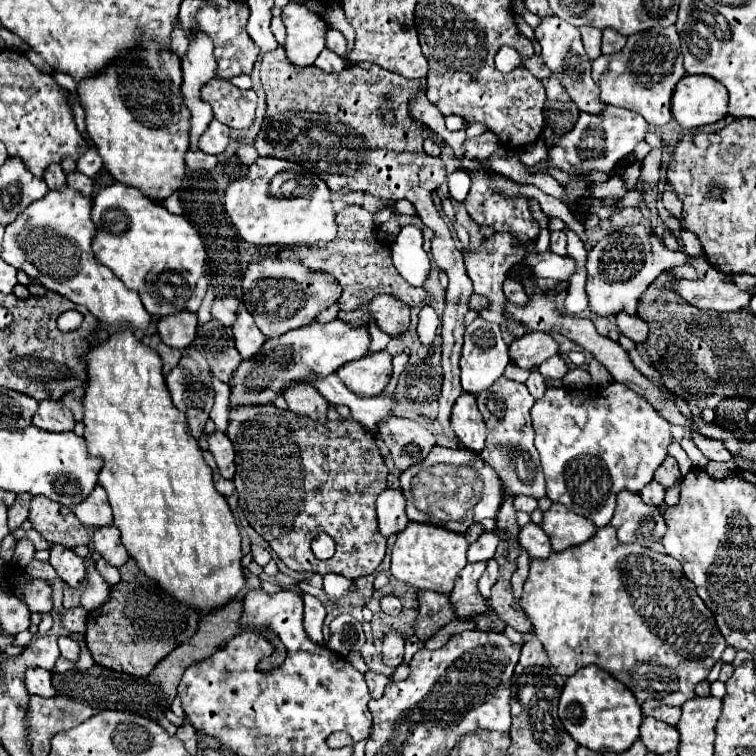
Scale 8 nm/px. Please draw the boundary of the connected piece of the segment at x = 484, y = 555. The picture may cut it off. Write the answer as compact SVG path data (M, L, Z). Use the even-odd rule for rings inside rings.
M485 531L475 543L469 545L467 551L467 561L469 563L479 563L479 561L489 561L495 555L499 537L495 531Z

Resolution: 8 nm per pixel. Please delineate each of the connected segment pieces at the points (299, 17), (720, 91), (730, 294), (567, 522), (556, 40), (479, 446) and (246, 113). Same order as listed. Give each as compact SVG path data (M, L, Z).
M287 3L281 19L287 27L285 51L289 61L299 67L313 65L317 55L325 49L327 23L305 3Z
M685 75L671 97L671 113L683 129L715 123L727 115L727 89L707 75Z
M709 269L705 279L701 281L673 279L671 287L685 301L691 301L697 307L717 311L737 311L741 305L747 305L753 297L753 293L741 291L735 283L727 283L723 279L723 273L717 269Z
M555 503L549 511L545 511L541 527L551 539L553 551L565 551L567 547L579 545L597 533L597 527L589 519L573 515L573 511L567 511L563 505Z
M557 15L543 17L541 23L535 27L535 37L543 49L543 63L551 69L551 73L561 81L561 85L567 89L571 99L577 103L581 111L587 113L599 113L603 111L603 101L599 99L597 85L591 79L591 61L583 49L579 29L569 25L567 21L559 19Z
M469 393L459 395L459 399L453 405L453 413L451 413L451 427L467 449L477 451L477 453L483 451L487 427L477 409L475 395L469 395Z
M211 79L201 87L201 99L213 107L215 119L231 129L247 129L255 119L251 89L237 89L223 79Z

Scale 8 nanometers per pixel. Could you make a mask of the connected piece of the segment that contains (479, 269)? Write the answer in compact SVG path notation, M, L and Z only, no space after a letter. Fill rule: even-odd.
M509 231L505 233L495 233L493 237L485 239L485 243L481 245L479 253L467 253L467 261L465 261L465 267L467 267L467 275L469 279L473 281L473 287L475 287L475 295L483 295L489 305L485 307L485 311L481 311L479 315L491 323L497 323L497 325L505 325L507 331L511 331L511 335L515 335L515 339L527 335L527 325L523 323L515 323L511 317L507 317L507 309L505 309L505 303L507 303L507 297L503 293L503 281L507 277L507 271L517 263L517 261L523 261L523 257L531 251L535 251L535 243L527 243L527 247L515 247L515 237L509 235Z

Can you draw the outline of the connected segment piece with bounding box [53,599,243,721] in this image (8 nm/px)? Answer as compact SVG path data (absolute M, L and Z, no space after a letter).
M235 599L229 605L207 613L199 621L197 633L177 649L173 649L147 677L131 677L127 673L115 673L111 669L103 669L101 665L93 665L87 671L67 671L67 673L53 673L53 687L57 695L65 695L69 699L77 699L81 703L87 703L95 711L99 709L117 709L117 711L127 711L127 713L137 713L143 717L149 717L157 721L163 717L169 709L171 703L177 695L177 685L181 681L183 671L201 661L211 657L217 649L221 649L235 633L239 633L239 615L243 609L243 601Z

